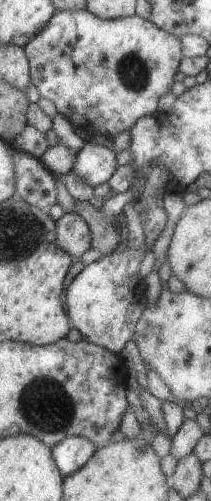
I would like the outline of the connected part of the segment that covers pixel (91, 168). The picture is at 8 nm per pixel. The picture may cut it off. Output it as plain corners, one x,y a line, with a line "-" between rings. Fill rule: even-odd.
87,142
76,152
71,171
82,183
94,188
107,183
117,167
115,154
110,149

